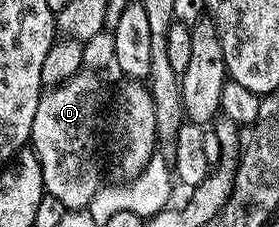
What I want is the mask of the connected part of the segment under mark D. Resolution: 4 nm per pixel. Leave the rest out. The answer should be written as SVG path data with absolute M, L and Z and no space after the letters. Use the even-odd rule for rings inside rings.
M90 70L78 72L73 78L46 89L37 102L29 147L40 162L44 193L58 198L61 206L69 210L86 209L101 187L99 111L103 108L103 78Z

